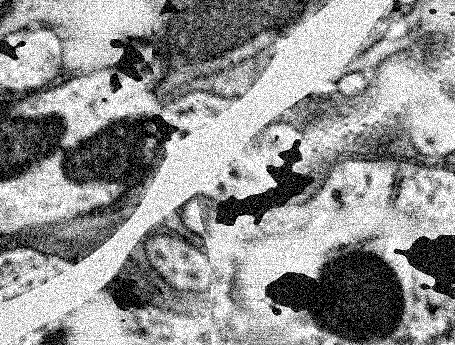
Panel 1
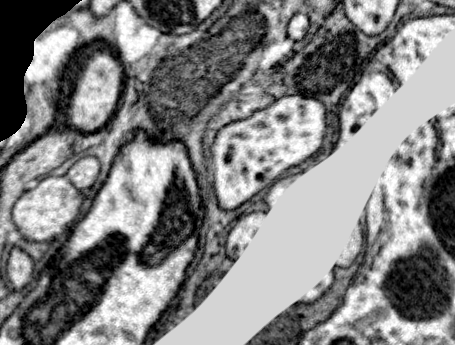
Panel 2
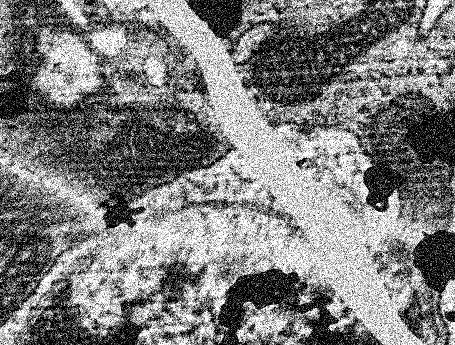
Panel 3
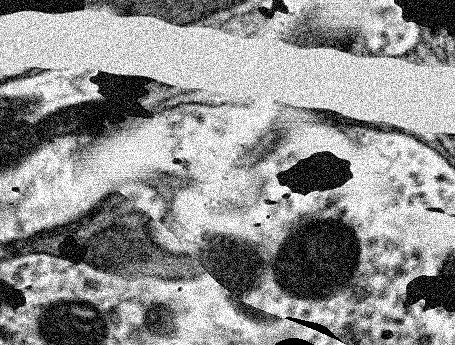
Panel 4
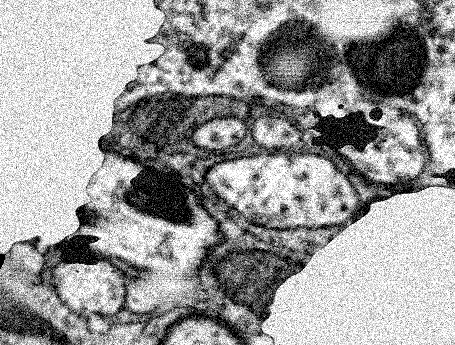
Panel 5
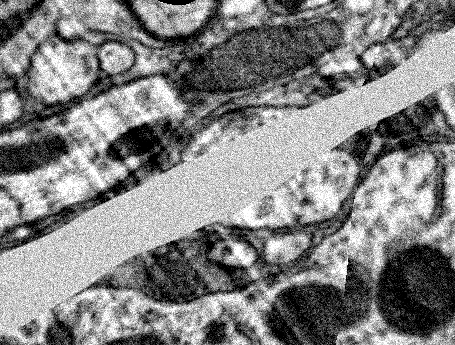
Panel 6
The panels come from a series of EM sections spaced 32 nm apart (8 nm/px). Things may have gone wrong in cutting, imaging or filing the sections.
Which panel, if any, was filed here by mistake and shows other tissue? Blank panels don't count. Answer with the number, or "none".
3

